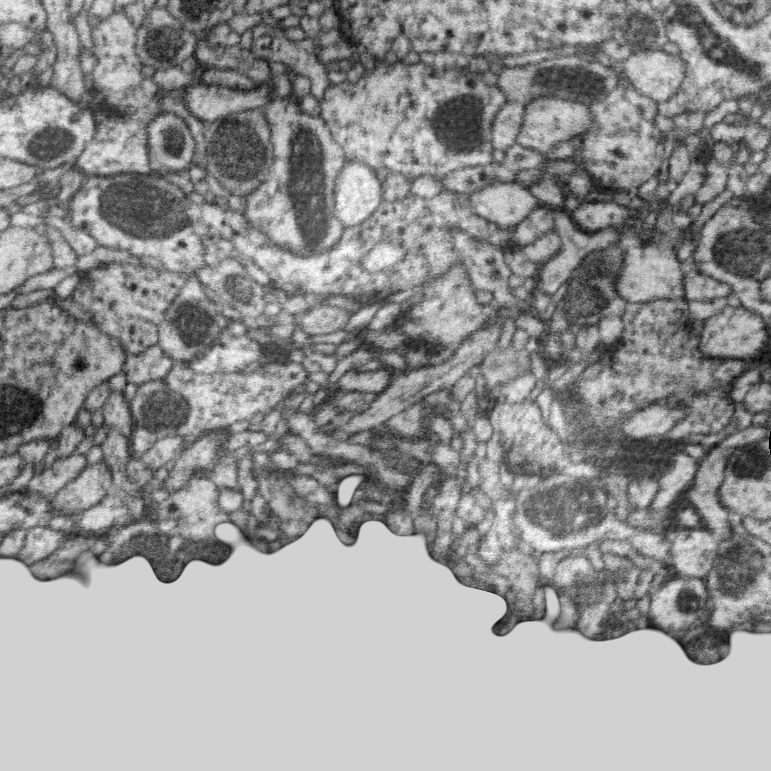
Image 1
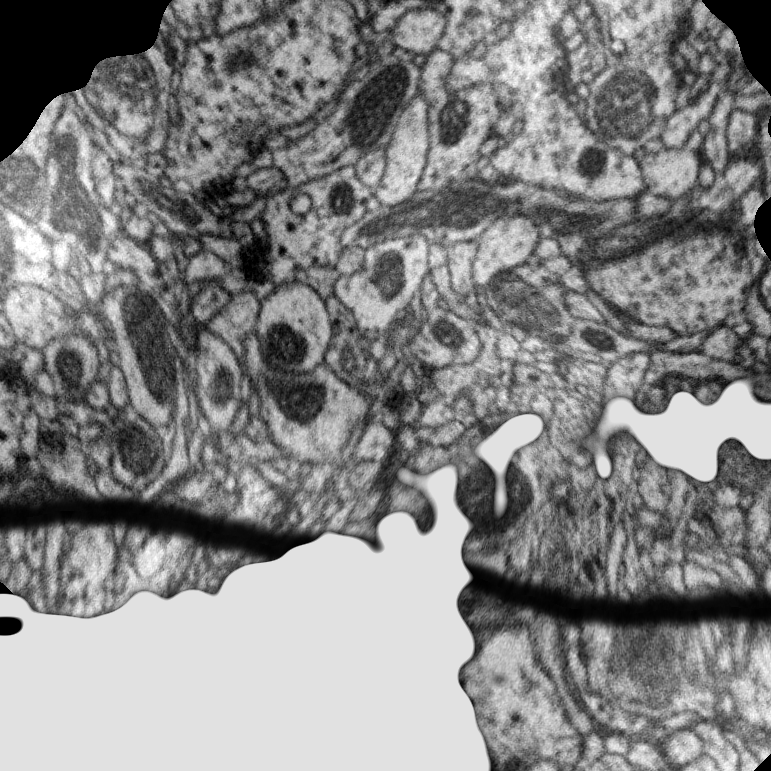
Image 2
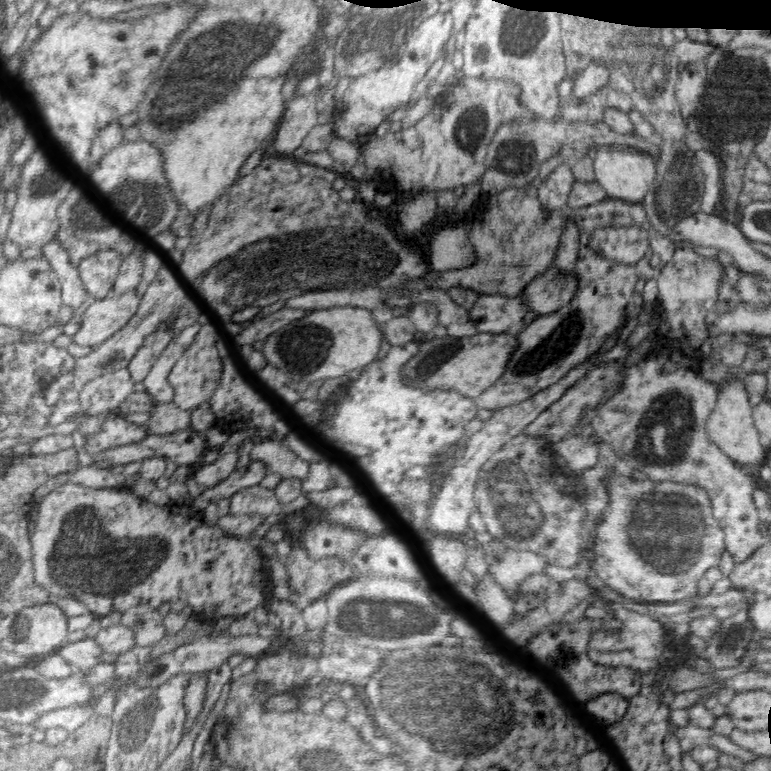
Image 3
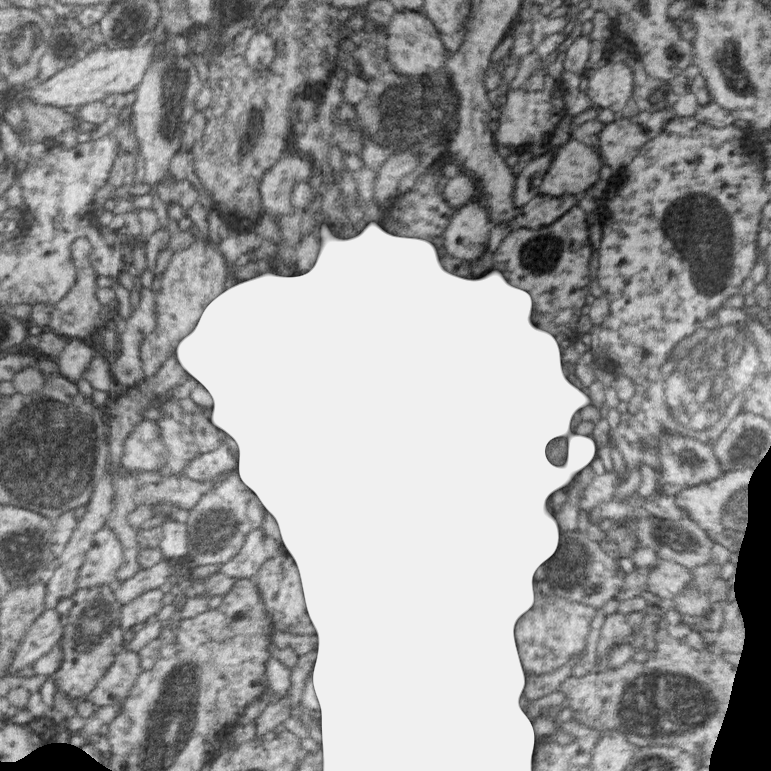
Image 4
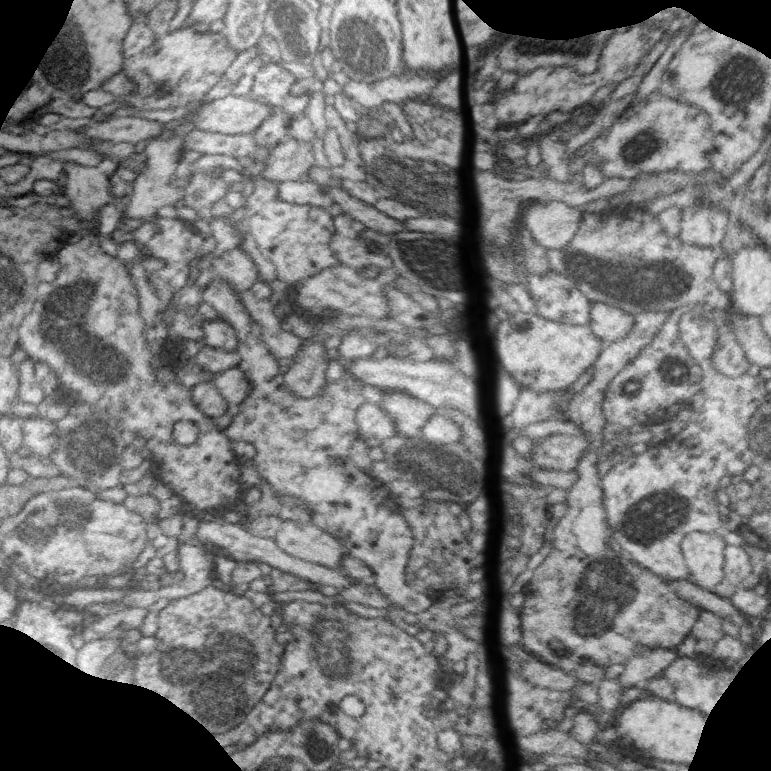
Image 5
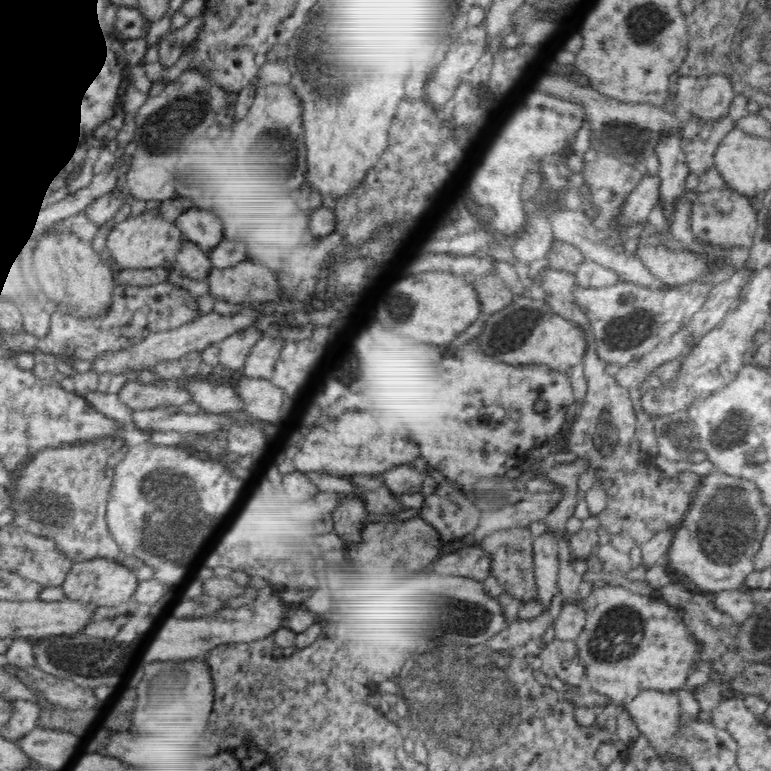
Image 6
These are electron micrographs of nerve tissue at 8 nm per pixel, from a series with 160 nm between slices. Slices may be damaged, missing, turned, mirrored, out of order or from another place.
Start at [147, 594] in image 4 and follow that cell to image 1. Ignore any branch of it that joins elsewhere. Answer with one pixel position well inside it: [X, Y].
[50, 481]

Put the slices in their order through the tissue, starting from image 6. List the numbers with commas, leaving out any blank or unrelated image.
6, 3, 5, 2, 1, 4

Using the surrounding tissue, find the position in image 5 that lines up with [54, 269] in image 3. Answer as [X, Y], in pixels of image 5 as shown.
[227, 55]

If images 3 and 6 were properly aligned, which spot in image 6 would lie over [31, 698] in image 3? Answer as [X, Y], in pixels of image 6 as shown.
[87, 658]

